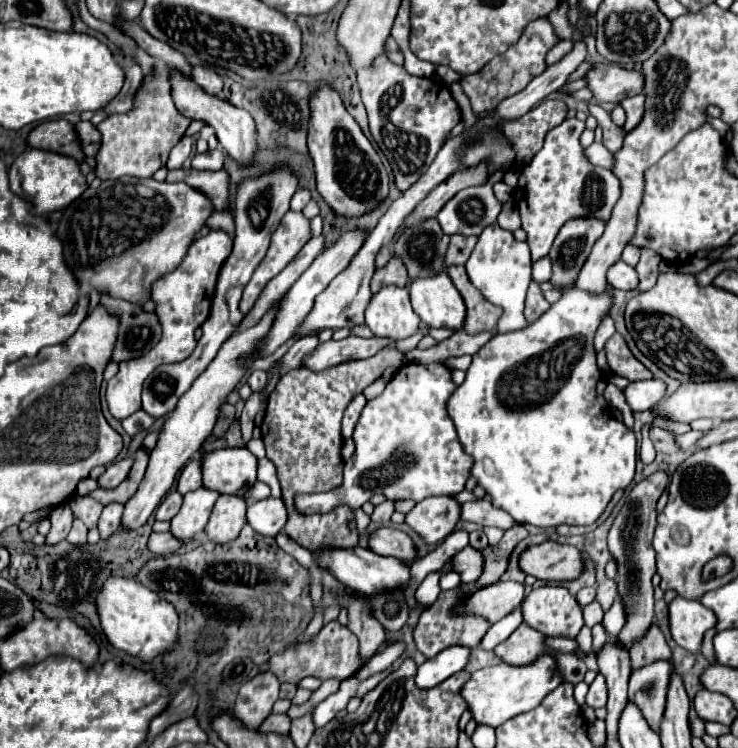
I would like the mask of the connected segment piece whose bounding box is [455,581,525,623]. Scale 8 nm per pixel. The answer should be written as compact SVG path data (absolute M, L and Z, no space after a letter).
M499 581L491 587L485 587L477 591L473 597L469 597L465 603L457 605L457 613L463 615L481 615L489 619L489 623L497 623L505 615L509 615L513 609L521 605L525 597L525 587L515 581Z

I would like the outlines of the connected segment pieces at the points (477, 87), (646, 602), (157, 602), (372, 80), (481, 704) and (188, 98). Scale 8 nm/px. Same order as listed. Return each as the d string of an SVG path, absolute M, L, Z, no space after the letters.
M537 19L533 21L533 25L529 25L529 29L525 29L521 41L513 47L509 47L503 55L497 55L495 59L491 59L481 71L467 75L461 79L461 87L463 93L469 97L473 113L479 115L483 111L493 111L503 99L519 93L525 89L525 85L529 85L529 81L537 75L541 75L547 69L545 63L545 55L547 51L557 43L557 35L549 23L549 19Z
M653 473L647 479L643 479L641 483L637 483L623 507L619 509L607 541L609 541L609 553L611 557L617 561L617 589L621 595L621 603L625 609L625 625L621 629L621 633L617 635L617 643L623 649L631 649L633 643L637 643L639 639L645 637L645 633L649 631L649 627L653 625L655 619L655 611L653 611L653 585L651 585L651 577L655 575L655 551L651 545L653 539L653 531L657 525L657 499L661 497L663 489L667 487L667 475L665 473Z
M109 577L109 581L105 581L99 589L95 605L107 641L119 651L151 661L153 657L163 655L177 641L179 619L173 605L169 605L163 597L157 597L157 593L145 589L145 585L135 579Z
M385 55L375 57L369 67L357 69L357 83L369 115L371 135L387 157L395 185L403 193L417 181L417 177L421 177L421 173L425 173L425 169L429 169L447 133L461 121L461 109L447 85L427 77L409 75Z
M541 655L533 665L527 667L511 667L505 663L497 663L495 667L487 667L471 673L471 679L461 687L461 697L471 711L471 717L477 725L499 727L505 721L533 711L539 703L549 695L555 687L561 685L561 675L557 675L557 665L551 655Z
M171 69L169 71L169 81L171 81L171 93L173 93L173 101L177 105L177 109L193 119L193 121L203 121L205 125L215 129L215 137L221 143L221 147L225 149L225 153L229 153L235 161L239 163L247 163L253 159L253 155L257 153L257 133L255 133L255 125L253 119L249 117L249 113L245 113L245 109L239 109L235 105L231 105L229 101L221 99L219 95L211 95L205 89L201 89L189 75Z

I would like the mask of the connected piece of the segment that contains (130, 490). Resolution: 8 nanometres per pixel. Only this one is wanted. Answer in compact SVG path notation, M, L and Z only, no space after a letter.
M139 449L135 453L135 463L133 463L133 469L127 475L127 479L115 489L97 489L97 491L91 493L91 497L97 499L103 505L109 505L109 503L125 505L133 497L133 493L137 491L137 487L139 487L139 483L143 479L143 473L145 473L145 467L147 467L147 459L149 459L147 453L143 449Z

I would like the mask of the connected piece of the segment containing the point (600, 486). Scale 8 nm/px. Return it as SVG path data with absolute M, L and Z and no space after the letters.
M573 287L569 291L565 291L561 295L561 299L549 307L547 313L543 313L535 323L531 323L529 327L521 329L521 333L497 333L485 347L481 347L475 355L473 355L473 363L467 369L467 377L463 381L463 385L457 387L457 391L449 397L447 409L449 409L449 417L455 423L457 435L465 449L465 453L469 453L475 459L473 471L471 475L479 481L481 487L485 487L487 495L491 495L493 505L505 509L517 523L525 525L535 525L535 527L559 527L559 525L591 525L599 519L599 515L603 513L603 509L607 507L609 499L613 497L615 491L627 487L633 481L635 475L635 463L637 463L637 441L633 431L629 431L621 421L617 421L609 409L609 405L605 407L605 377L597 367L595 361L595 349L593 349L593 335L601 323L601 319L609 313L613 299L611 299L611 291L607 287L607 293L603 297L589 297L589 293Z

